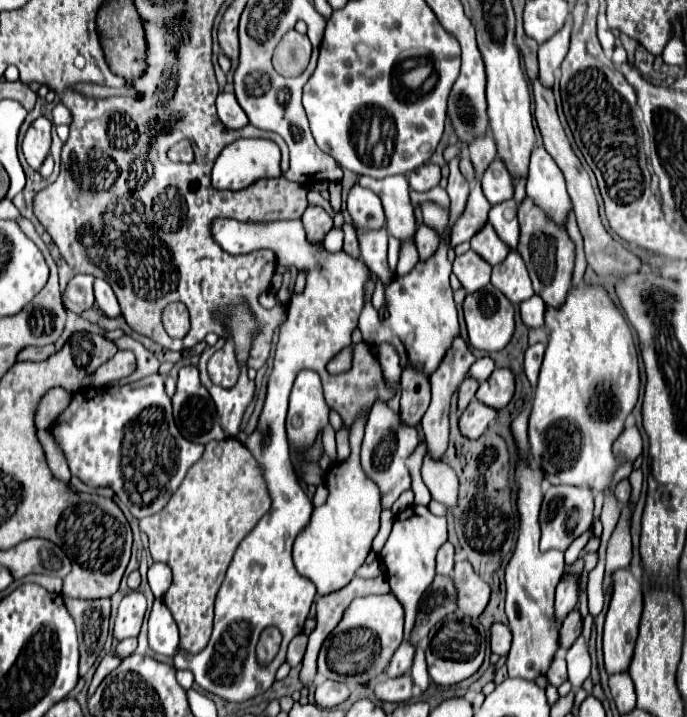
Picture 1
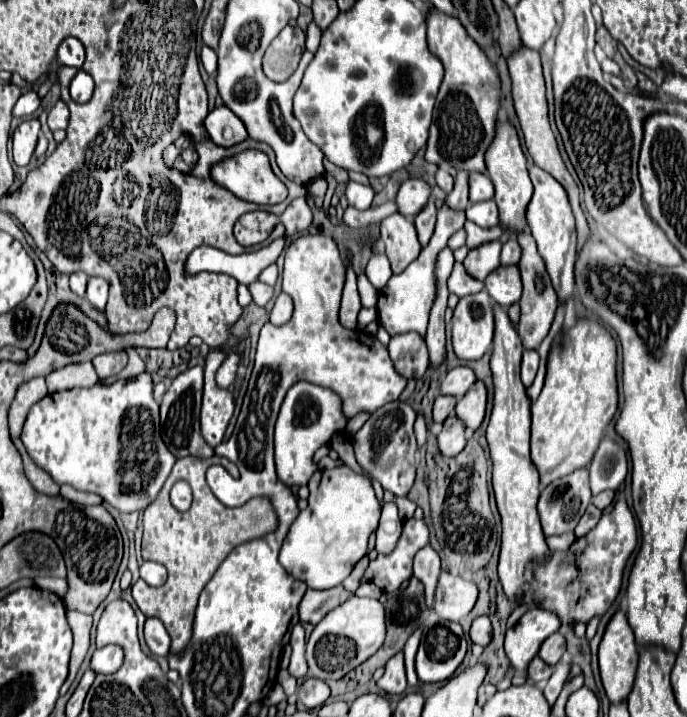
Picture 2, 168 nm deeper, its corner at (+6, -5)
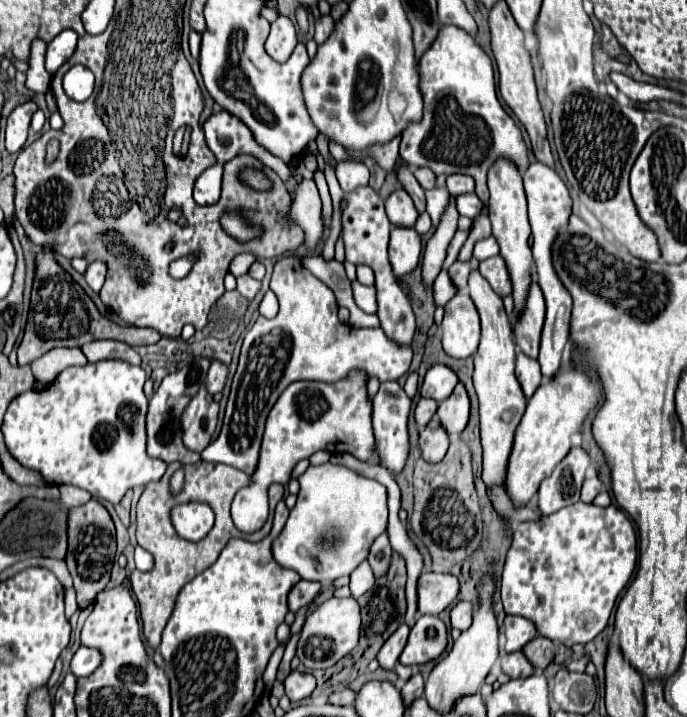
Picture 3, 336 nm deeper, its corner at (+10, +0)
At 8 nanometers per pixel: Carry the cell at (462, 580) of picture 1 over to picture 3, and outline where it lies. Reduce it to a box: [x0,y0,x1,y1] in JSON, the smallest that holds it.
[418,573,460,615]

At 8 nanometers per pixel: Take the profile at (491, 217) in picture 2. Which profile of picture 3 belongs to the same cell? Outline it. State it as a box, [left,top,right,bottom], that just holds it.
[456,193,484,219]

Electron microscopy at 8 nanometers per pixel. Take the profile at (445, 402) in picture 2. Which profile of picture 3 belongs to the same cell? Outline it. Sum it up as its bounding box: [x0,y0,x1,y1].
[416,399,438,429]

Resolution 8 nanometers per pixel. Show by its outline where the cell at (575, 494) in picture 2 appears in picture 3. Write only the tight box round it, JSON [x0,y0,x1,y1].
[538,447,590,515]

